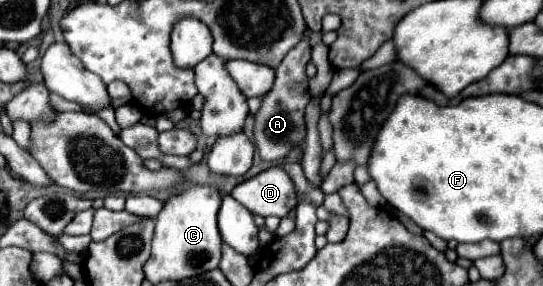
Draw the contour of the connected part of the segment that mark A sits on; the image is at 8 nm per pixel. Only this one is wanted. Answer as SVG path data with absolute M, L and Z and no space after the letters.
M309 28L305 30L305 36L297 46L293 46L283 62L277 66L277 78L273 88L263 96L261 110L255 114L255 144L259 148L259 154L267 162L277 162L287 156L291 148L297 148L299 142L305 138L305 108L309 104L309 78L305 74L305 66L311 56L311 44L309 44Z

